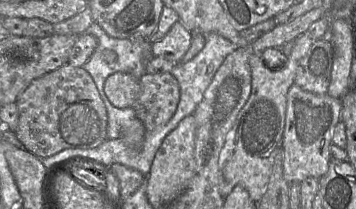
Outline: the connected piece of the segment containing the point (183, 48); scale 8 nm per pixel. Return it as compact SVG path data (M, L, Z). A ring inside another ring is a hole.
M178 20L163 39L151 44L153 57L162 57L175 64L180 63L190 48L193 34Z

